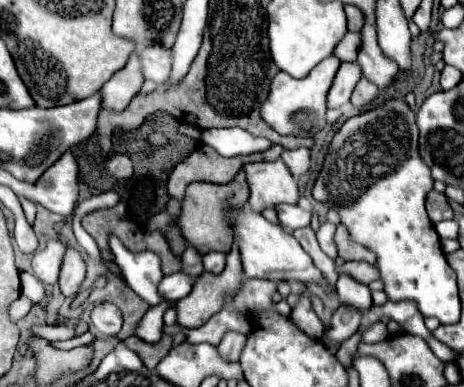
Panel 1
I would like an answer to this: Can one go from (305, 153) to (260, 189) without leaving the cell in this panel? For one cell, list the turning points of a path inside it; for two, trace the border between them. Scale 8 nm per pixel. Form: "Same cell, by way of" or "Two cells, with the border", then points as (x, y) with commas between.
Two cells, with the border (280, 159), (287, 165), (289, 172), (296, 179), (300, 180)

